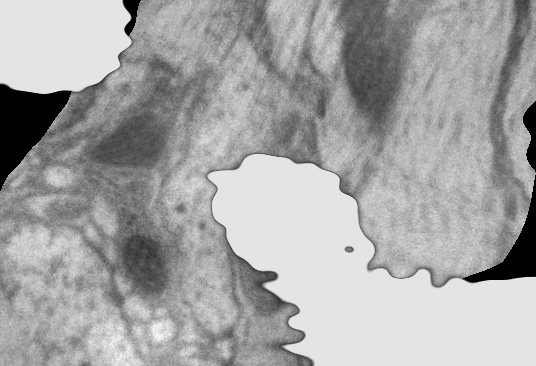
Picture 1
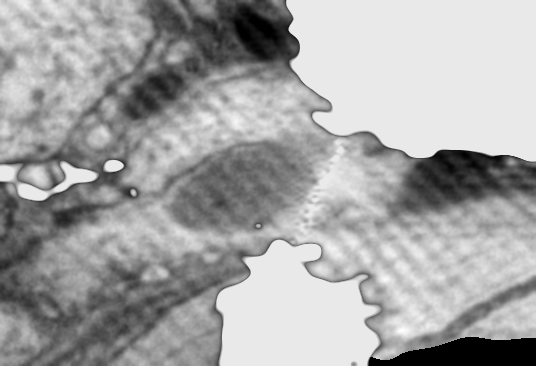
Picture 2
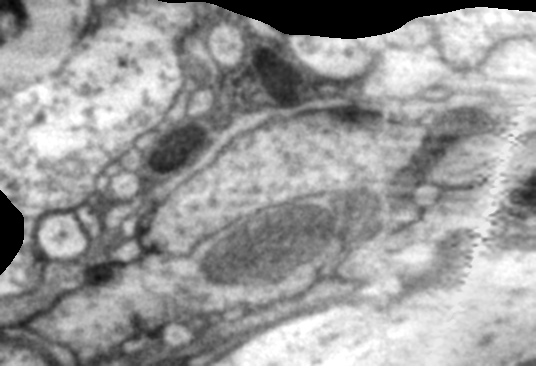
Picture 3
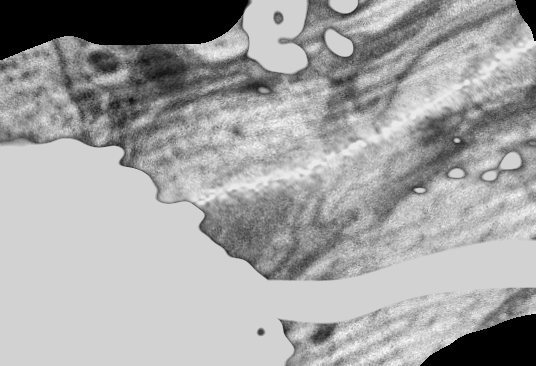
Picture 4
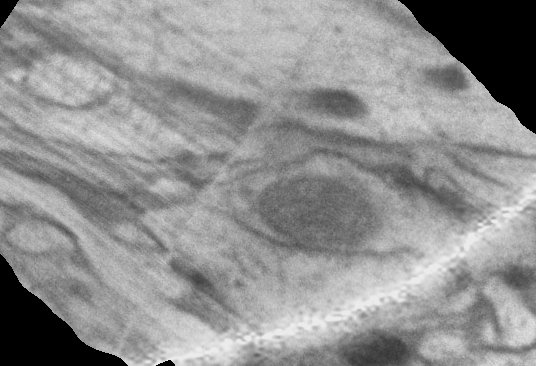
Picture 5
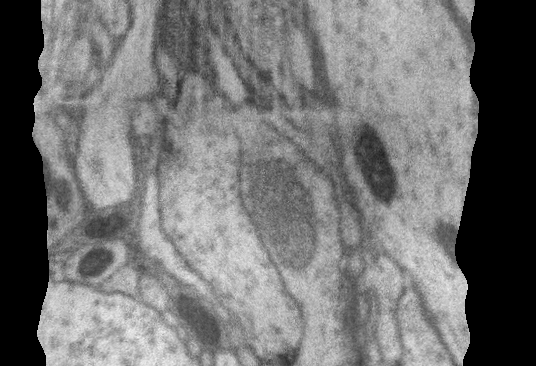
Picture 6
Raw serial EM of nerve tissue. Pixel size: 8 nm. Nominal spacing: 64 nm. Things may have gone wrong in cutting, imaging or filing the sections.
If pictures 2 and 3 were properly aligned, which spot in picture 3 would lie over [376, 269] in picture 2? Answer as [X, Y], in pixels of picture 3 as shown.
[388, 349]

